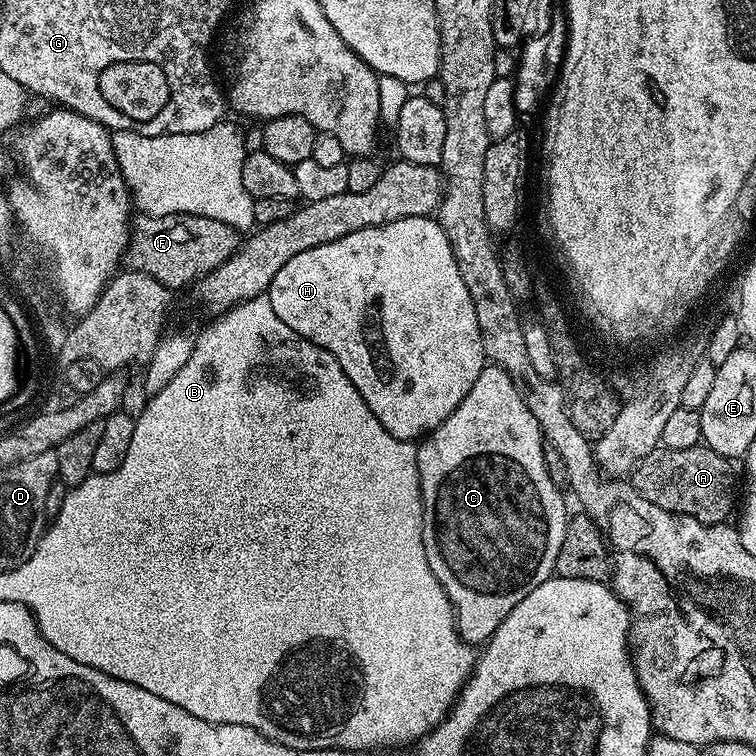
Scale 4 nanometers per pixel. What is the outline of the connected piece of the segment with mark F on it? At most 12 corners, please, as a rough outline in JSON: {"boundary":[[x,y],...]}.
{"boundary":[[137,215],[123,263],[170,290],[240,248],[218,218]]}

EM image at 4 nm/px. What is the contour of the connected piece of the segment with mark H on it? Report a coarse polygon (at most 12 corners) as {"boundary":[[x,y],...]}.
{"boundary":[[432,216],[294,254],[274,314],[416,442],[486,366]]}

